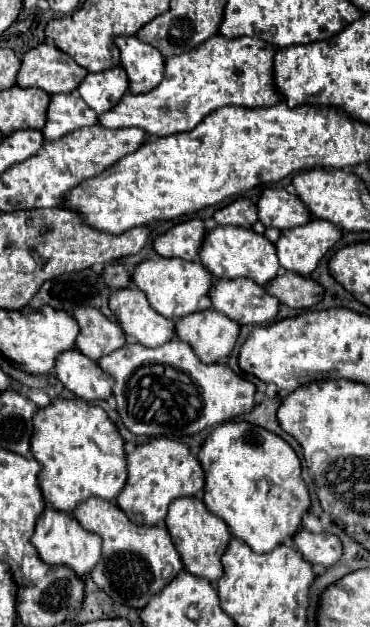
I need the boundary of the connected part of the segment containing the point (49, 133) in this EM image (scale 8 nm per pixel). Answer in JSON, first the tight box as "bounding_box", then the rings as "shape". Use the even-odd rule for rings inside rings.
{"bounding_box":[40,92,98,140],"shape":[[[76,92],[50,94],[50,104],[46,108],[46,124],[40,132],[46,140],[54,140],[76,128],[94,124],[98,124],[96,112],[84,106],[84,102],[76,98]]]}

